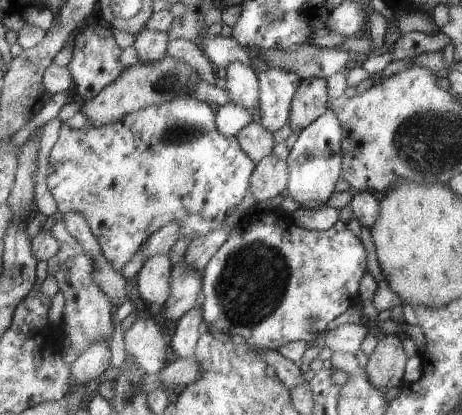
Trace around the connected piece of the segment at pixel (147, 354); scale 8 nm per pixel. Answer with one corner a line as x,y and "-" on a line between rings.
154,318
137,320
124,334
126,353
135,358
135,362
148,375
157,375
167,364
167,342
161,328

